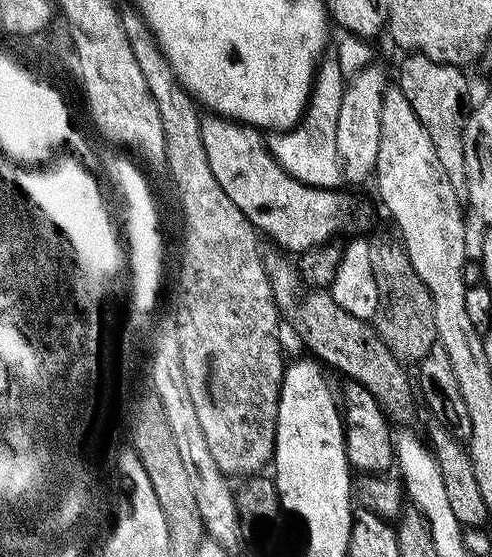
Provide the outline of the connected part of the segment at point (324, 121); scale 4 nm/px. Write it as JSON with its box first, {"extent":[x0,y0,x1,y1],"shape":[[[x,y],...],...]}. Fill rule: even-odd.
{"extent":[270,57,346,188],"shape":[[[335,57],[321,58],[312,85],[312,97],[303,119],[288,131],[273,134],[270,139],[272,156],[290,172],[293,177],[311,187],[335,188],[342,179],[342,167],[335,149],[335,126],[341,108],[346,80]]]}

